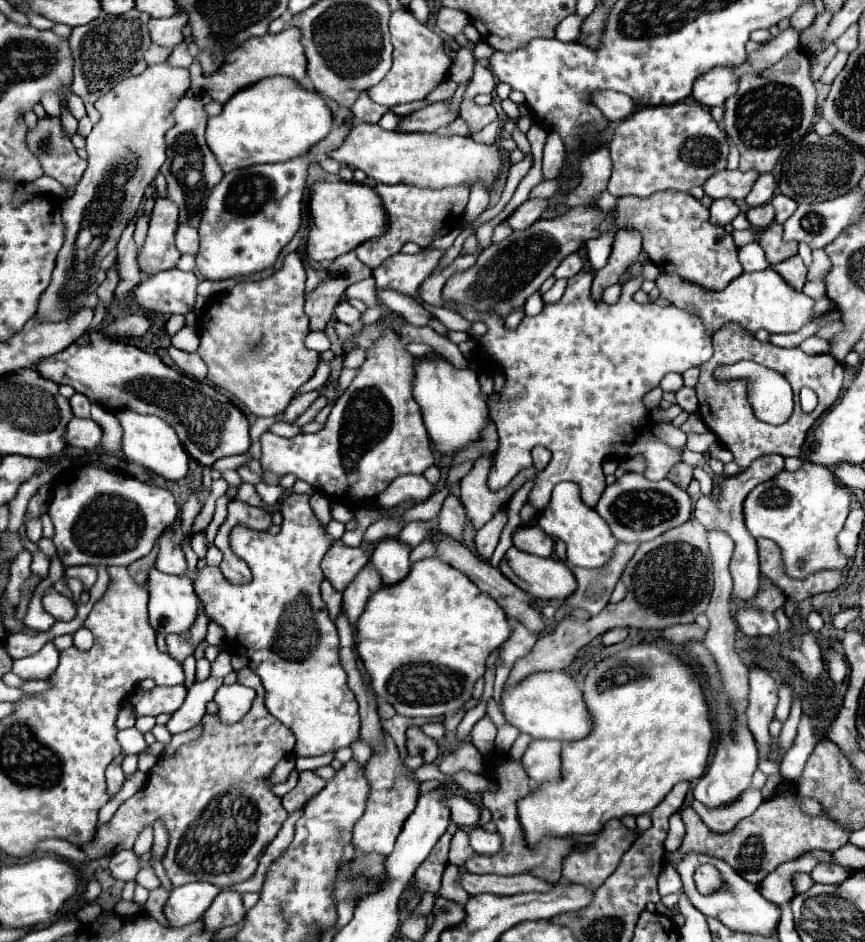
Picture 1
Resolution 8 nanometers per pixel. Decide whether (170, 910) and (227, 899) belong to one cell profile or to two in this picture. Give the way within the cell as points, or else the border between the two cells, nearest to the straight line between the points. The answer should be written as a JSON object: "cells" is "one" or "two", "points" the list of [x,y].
{"cells":"two","points":[[201,919],[201,917],[204,915],[204,912],[210,907],[212,900],[214,900],[214,898],[221,892],[221,889]]}

